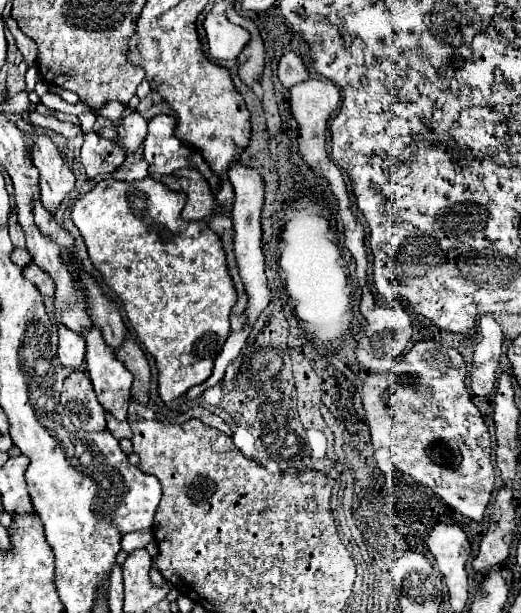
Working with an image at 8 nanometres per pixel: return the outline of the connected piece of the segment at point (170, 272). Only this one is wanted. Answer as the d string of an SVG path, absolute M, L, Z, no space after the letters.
M110 178L98 182L72 206L72 220L86 242L94 268L102 274L104 284L120 298L138 340L156 360L158 396L166 404L212 374L214 360L230 336L230 310L236 304L236 288L228 274L218 234L208 224L184 222L180 216L184 204L186 194L168 190L158 180L120 182Z

